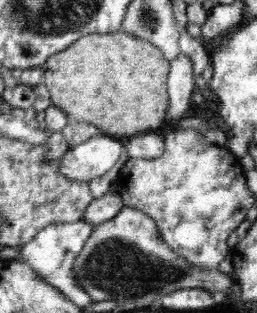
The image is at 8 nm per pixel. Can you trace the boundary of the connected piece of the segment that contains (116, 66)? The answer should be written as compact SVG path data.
M116 31L110 33L87 33L84 37L80 37L79 40L74 41L72 45L69 45L68 48L59 51L58 53L52 54L45 61L44 69L44 81L43 83L48 88L49 98L54 106L60 108L61 111L67 116L68 120L70 117L78 117L80 121L88 121L88 124L96 126L101 133L108 134L116 139L121 137L132 137L136 134L142 134L150 132L153 129L158 129L162 122L165 121L166 109L168 109L168 95L166 93L166 75L169 72L169 63L170 61L164 57L163 53L158 49L158 47L152 45L149 41L140 39L130 33L124 31Z

